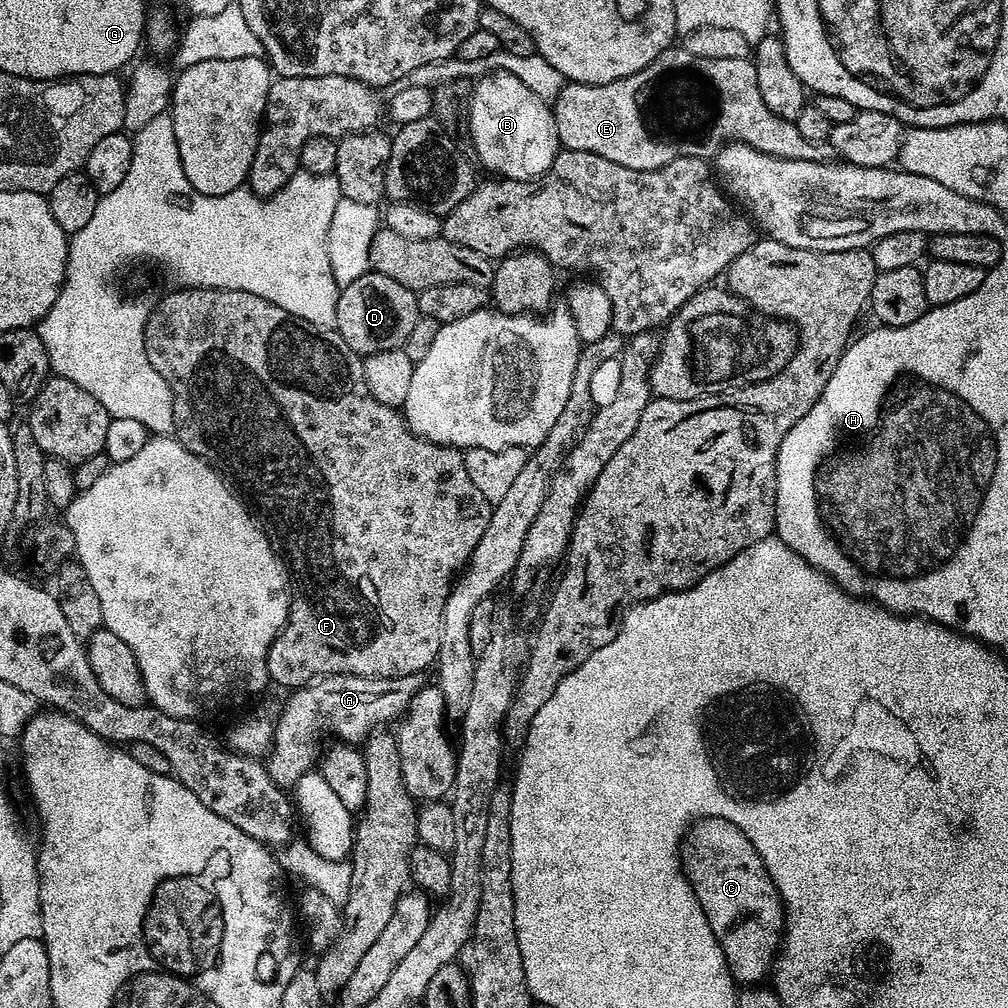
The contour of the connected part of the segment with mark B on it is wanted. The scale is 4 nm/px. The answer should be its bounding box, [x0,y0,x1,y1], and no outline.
[469,72,561,180]

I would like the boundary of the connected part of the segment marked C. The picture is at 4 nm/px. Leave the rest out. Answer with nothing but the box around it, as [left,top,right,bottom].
[680,816,784,986]

